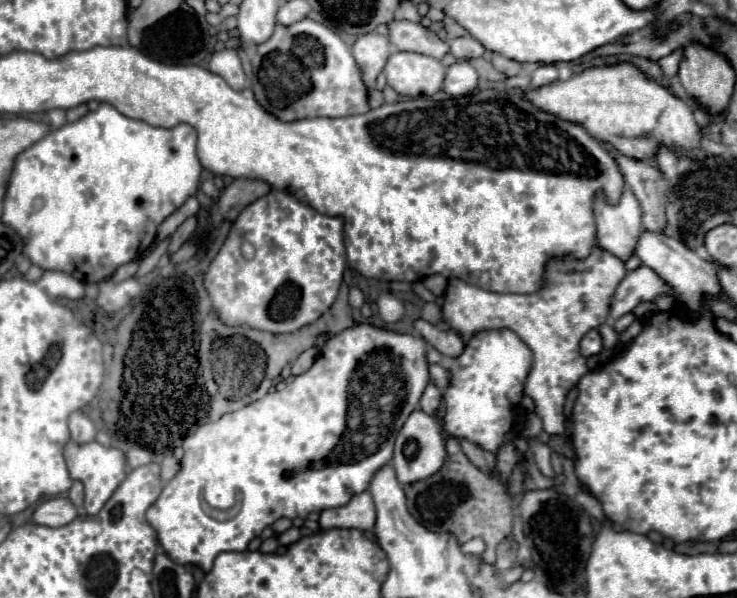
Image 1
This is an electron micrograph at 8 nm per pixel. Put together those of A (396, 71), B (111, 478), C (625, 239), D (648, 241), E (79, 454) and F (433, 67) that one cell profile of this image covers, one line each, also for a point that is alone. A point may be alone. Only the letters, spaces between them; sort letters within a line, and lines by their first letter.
A F
B E
C
D

